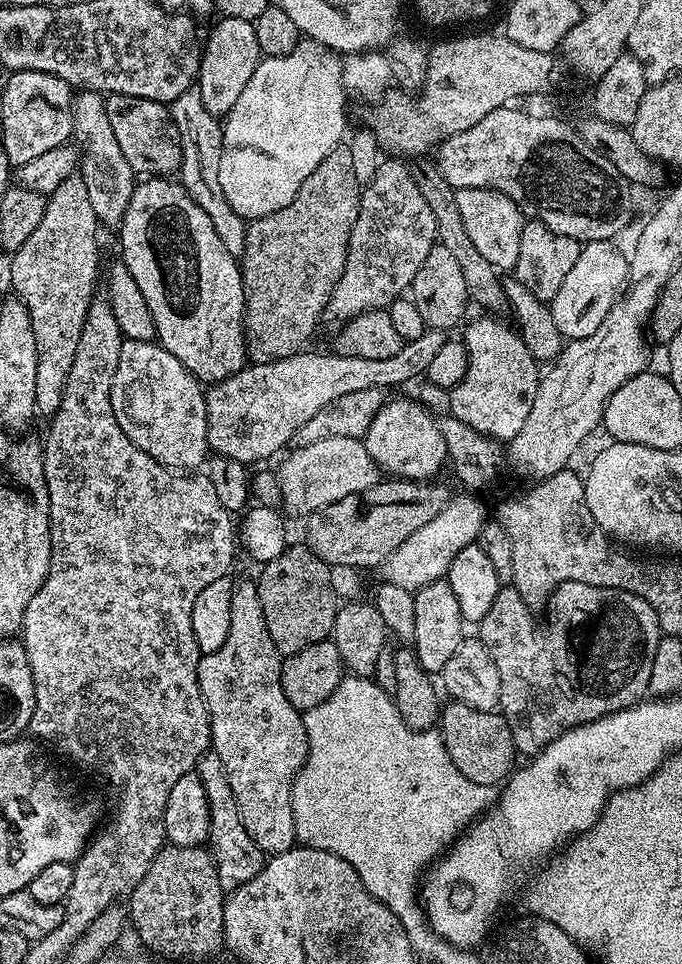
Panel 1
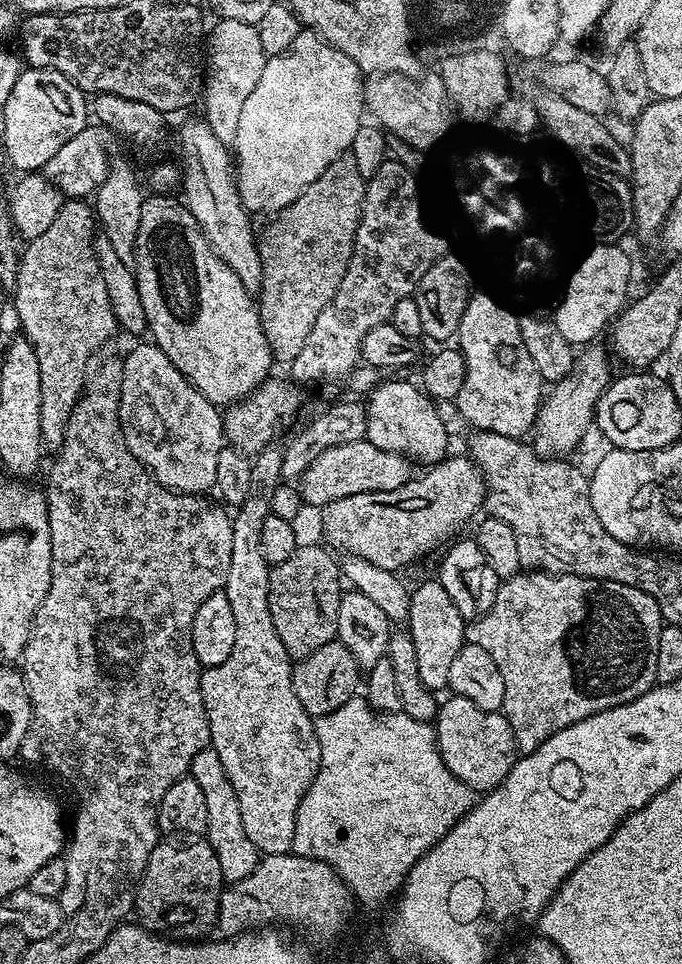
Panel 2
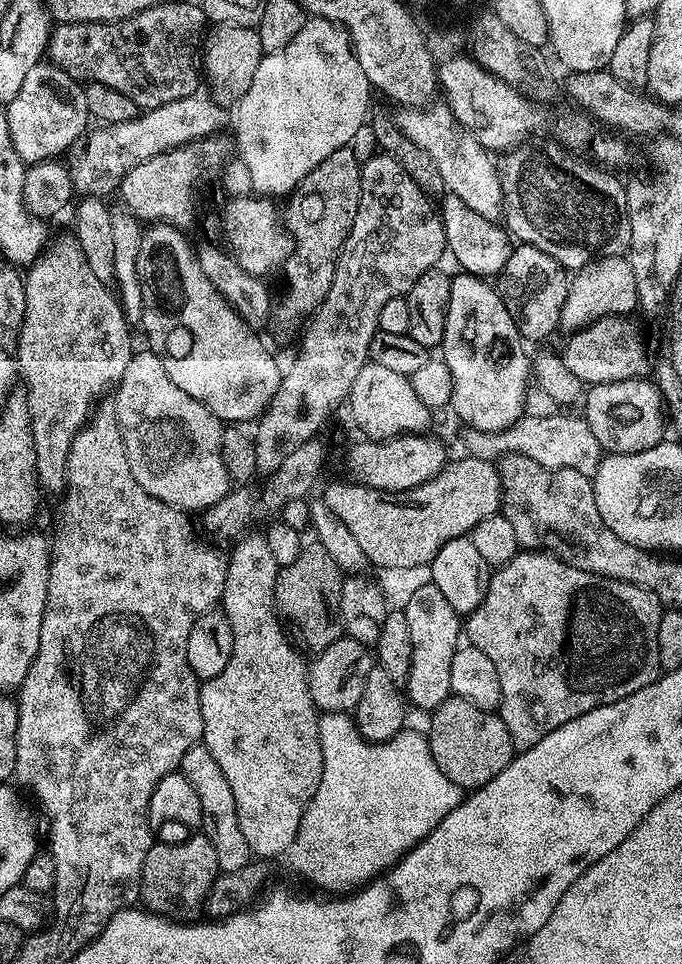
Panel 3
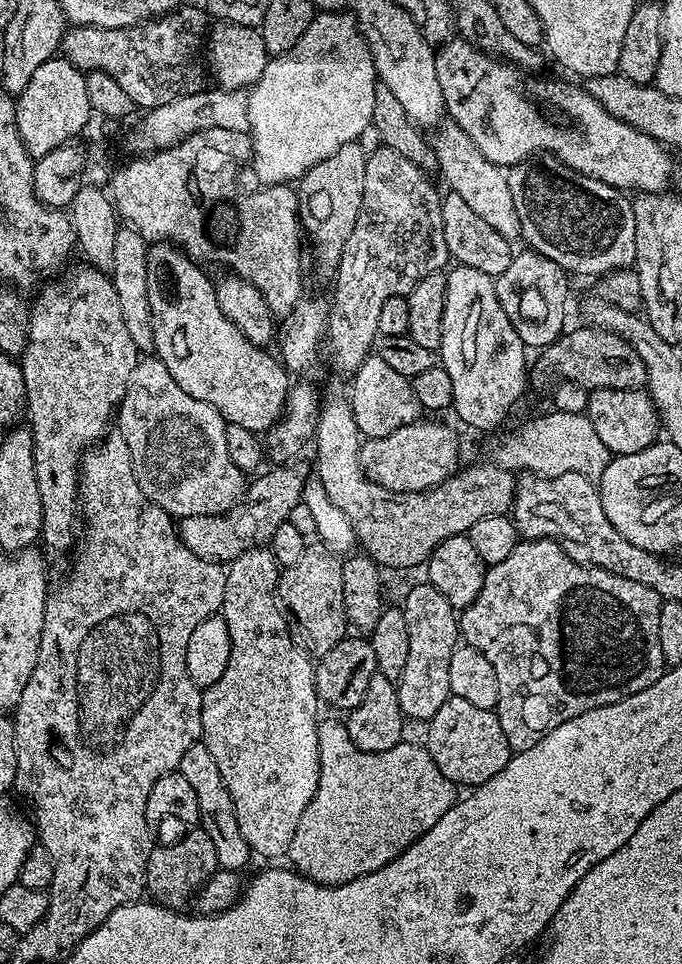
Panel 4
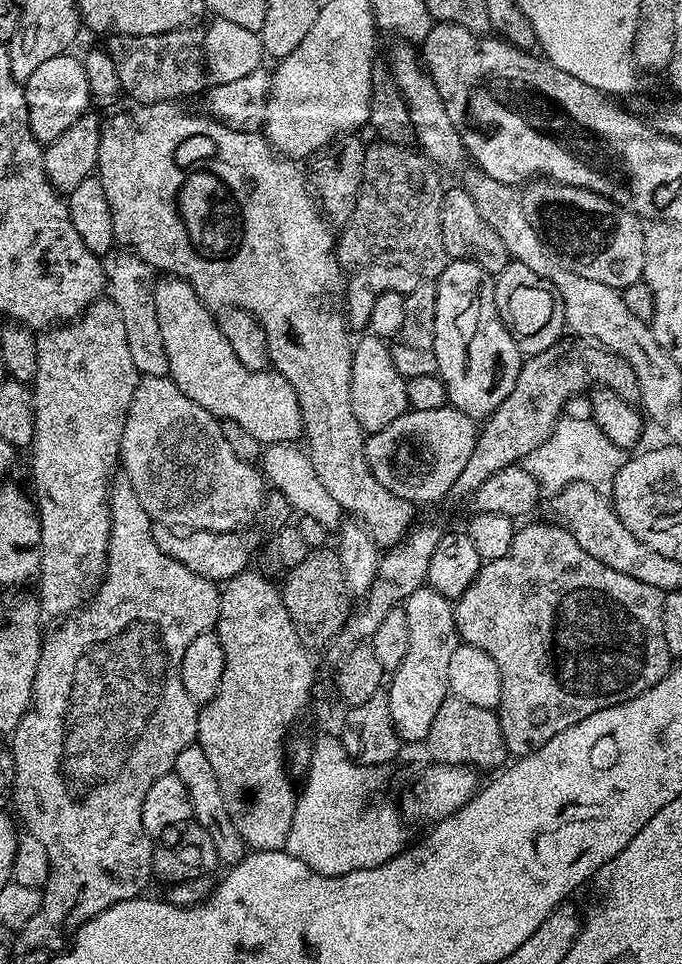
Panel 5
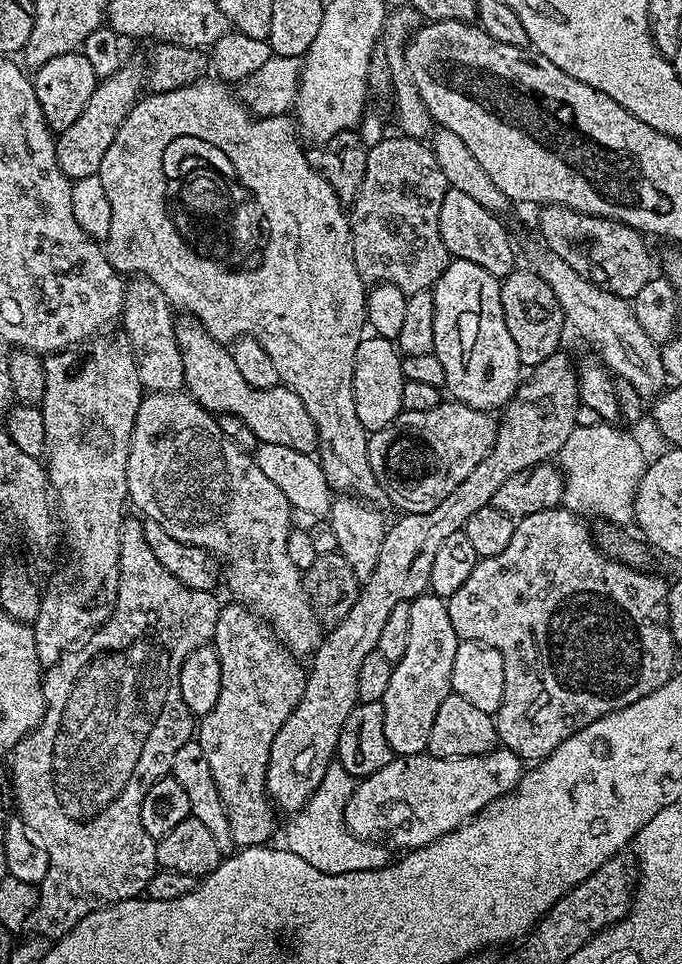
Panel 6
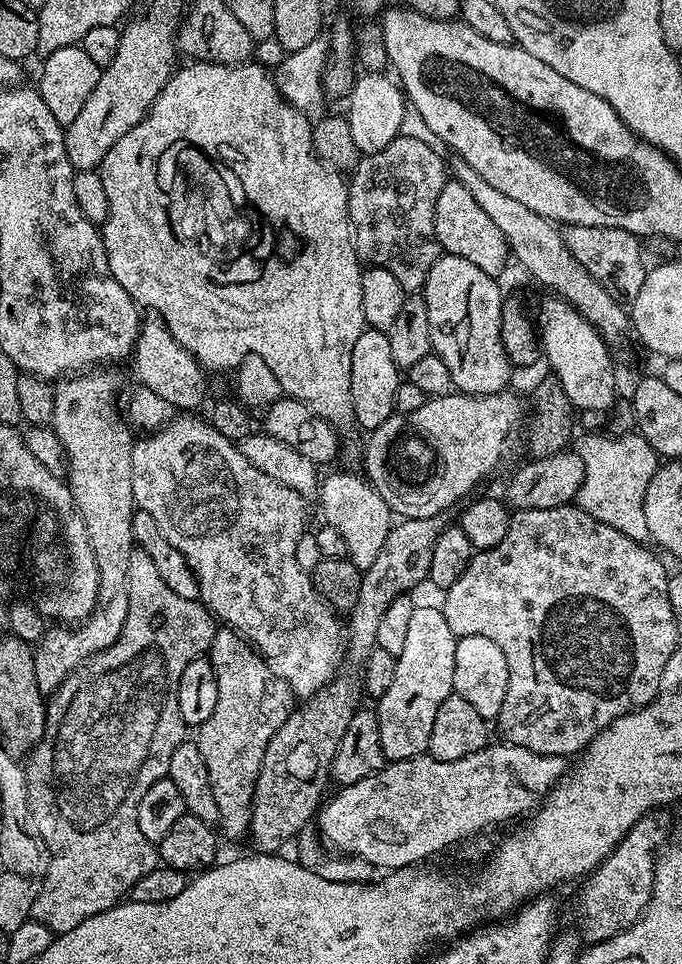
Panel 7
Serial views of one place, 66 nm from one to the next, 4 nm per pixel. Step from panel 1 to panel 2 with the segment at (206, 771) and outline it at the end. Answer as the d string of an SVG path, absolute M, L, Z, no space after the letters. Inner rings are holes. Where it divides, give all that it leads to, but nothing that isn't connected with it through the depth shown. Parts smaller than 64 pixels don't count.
M211 746L198 750L188 770L204 795L206 843L212 847L214 854L218 854L218 866L225 881L233 882L246 878L261 860L262 854L254 846L254 842L246 838L246 830L242 826L242 810L238 810L238 794L234 794L234 786L230 786L230 778L226 778L226 770L222 766L222 758L218 758L218 750Z

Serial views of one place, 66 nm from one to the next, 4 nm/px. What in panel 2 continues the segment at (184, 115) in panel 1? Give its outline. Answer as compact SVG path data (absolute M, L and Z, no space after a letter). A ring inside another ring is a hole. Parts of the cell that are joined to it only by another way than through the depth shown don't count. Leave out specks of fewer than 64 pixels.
M197 120L197 122L186 122L183 124L180 130L180 142L182 144L182 156L184 158L184 168L182 164L182 171L180 174L180 191L182 190L182 194L180 194L182 202L188 212L194 217L195 221L198 222L199 228L203 232L203 236L207 238L208 245L214 250L217 257L220 260L226 262L228 266L230 266L232 272L238 276L239 281L242 282L243 288L247 290L249 294L259 293L261 288L261 278L262 278L262 262L260 258L258 238L256 235L256 230L253 230L252 224L250 222L251 215L248 210L244 207L240 202L240 196L237 193L236 187L234 185L234 176L232 173L232 158L227 148L227 145L223 144L215 137L214 132L210 130L210 126L205 123L203 120Z

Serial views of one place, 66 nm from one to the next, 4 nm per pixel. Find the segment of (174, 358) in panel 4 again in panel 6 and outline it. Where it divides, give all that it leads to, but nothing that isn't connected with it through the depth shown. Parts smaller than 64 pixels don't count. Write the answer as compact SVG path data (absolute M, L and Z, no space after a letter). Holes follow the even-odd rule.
M184 319L188 320L180 320L176 325L176 341L182 354L184 388L187 395L213 414L242 418L261 444L290 446L290 450L315 453L318 448L316 427L310 414L306 414L302 398L298 398L294 390L283 386L252 388L238 372L231 351L221 341L214 339L199 320Z

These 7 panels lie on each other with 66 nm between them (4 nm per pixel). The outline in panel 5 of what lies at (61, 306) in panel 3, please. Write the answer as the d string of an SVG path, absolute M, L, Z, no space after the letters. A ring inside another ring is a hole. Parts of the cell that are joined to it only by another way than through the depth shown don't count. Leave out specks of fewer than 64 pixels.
M111 298L95 300L75 320L45 331L39 337L36 349L38 370L31 385L34 438L30 453L31 491L34 493L36 510L40 513L40 568L44 571L44 594L39 605L41 617L48 619L49 616L59 621L75 613L104 579L104 567L108 564L108 539L112 529L108 509L110 481L113 479L112 471L115 468L117 471L122 460L122 430L126 426L130 402L141 375L134 366L134 358L130 358L130 342L126 342L122 310L118 310Z

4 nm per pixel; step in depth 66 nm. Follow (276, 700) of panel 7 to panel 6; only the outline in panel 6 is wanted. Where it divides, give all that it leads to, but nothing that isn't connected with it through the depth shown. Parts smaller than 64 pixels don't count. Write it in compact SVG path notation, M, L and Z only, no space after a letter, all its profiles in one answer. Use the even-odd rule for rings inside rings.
M236 602L231 603L225 603L221 607L218 626L211 639L218 654L218 662L222 666L222 690L218 690L218 702L214 702L214 710L210 710L210 714L199 721L198 739L202 751L206 753L210 771L213 772L214 782L218 786L218 794L222 798L222 806L226 810L226 818L230 822L233 845L254 848L267 845L276 828L277 813L266 790L270 746L274 742L274 734L282 730L282 722L290 718L294 706L298 706L302 698L306 672L303 667L300 669L299 662L292 657L293 653L247 607Z

